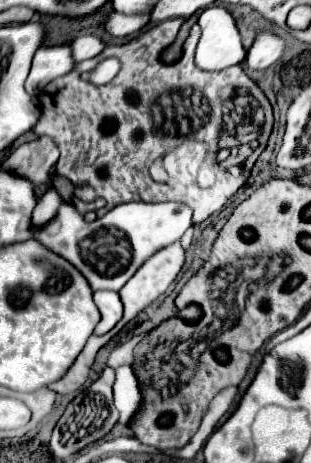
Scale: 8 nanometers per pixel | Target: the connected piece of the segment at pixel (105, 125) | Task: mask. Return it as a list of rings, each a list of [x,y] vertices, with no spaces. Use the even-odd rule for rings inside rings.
[[[172,18],[164,20],[158,26],[146,30],[138,38],[120,44],[120,46],[106,46],[100,54],[112,54],[118,56],[122,62],[122,70],[118,76],[104,84],[104,86],[94,86],[86,80],[80,78],[82,72],[92,70],[102,58],[94,56],[84,62],[76,62],[74,70],[68,76],[60,76],[54,82],[46,86],[38,94],[40,100],[40,120],[32,128],[36,136],[50,136],[56,146],[60,148],[60,160],[54,166],[54,172],[62,178],[68,178],[76,190],[74,196],[84,200],[84,202],[94,202],[96,198],[106,200],[106,206],[102,210],[96,210],[96,216],[104,216],[110,208],[116,204],[124,202],[166,202],[166,200],[176,200],[184,202],[194,210],[194,222],[204,222],[208,216],[214,212],[220,212],[226,202],[236,194],[236,190],[244,184],[254,158],[244,160],[244,174],[228,174],[226,170],[222,172],[222,180],[216,180],[214,186],[210,188],[200,188],[194,182],[178,182],[172,180],[166,186],[154,182],[148,176],[148,166],[152,162],[152,154],[162,156],[168,150],[168,144],[162,136],[162,126],[178,124],[176,118],[176,104],[178,98],[184,102],[182,106],[182,118],[184,114],[194,114],[194,128],[198,132],[210,122],[210,126],[220,126],[222,124],[222,110],[216,108],[216,114],[212,116],[210,106],[220,106],[220,96],[218,92],[224,86],[234,86],[234,88],[246,88],[250,94],[258,100],[258,104],[264,110],[264,124],[260,128],[260,142],[266,142],[270,132],[272,132],[272,106],[264,92],[258,88],[254,80],[250,80],[242,66],[230,68],[224,72],[200,72],[194,66],[194,50],[198,42],[198,32],[200,26],[194,24],[190,28],[190,36],[182,44],[182,56],[176,62],[166,64],[162,60],[162,52],[176,40],[180,26],[184,24],[184,18]],[[186,96],[192,96],[190,100],[182,100]],[[206,100],[210,100],[210,106]]]

